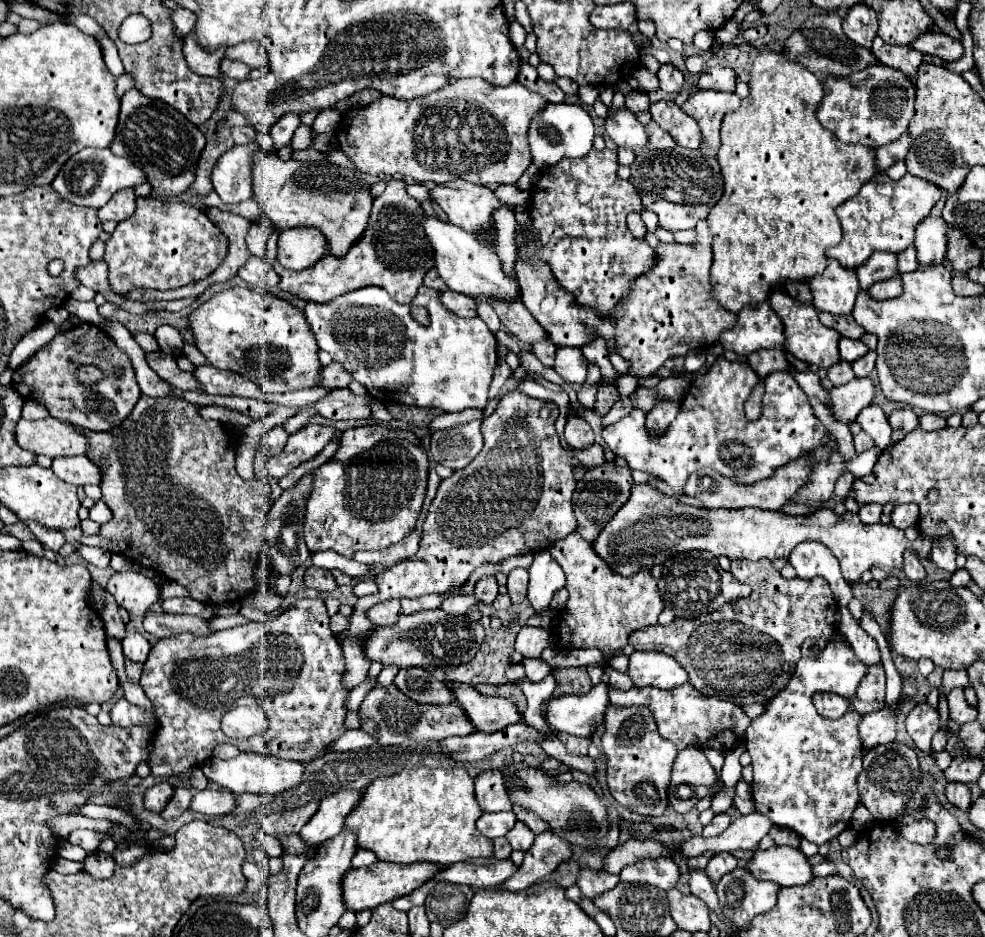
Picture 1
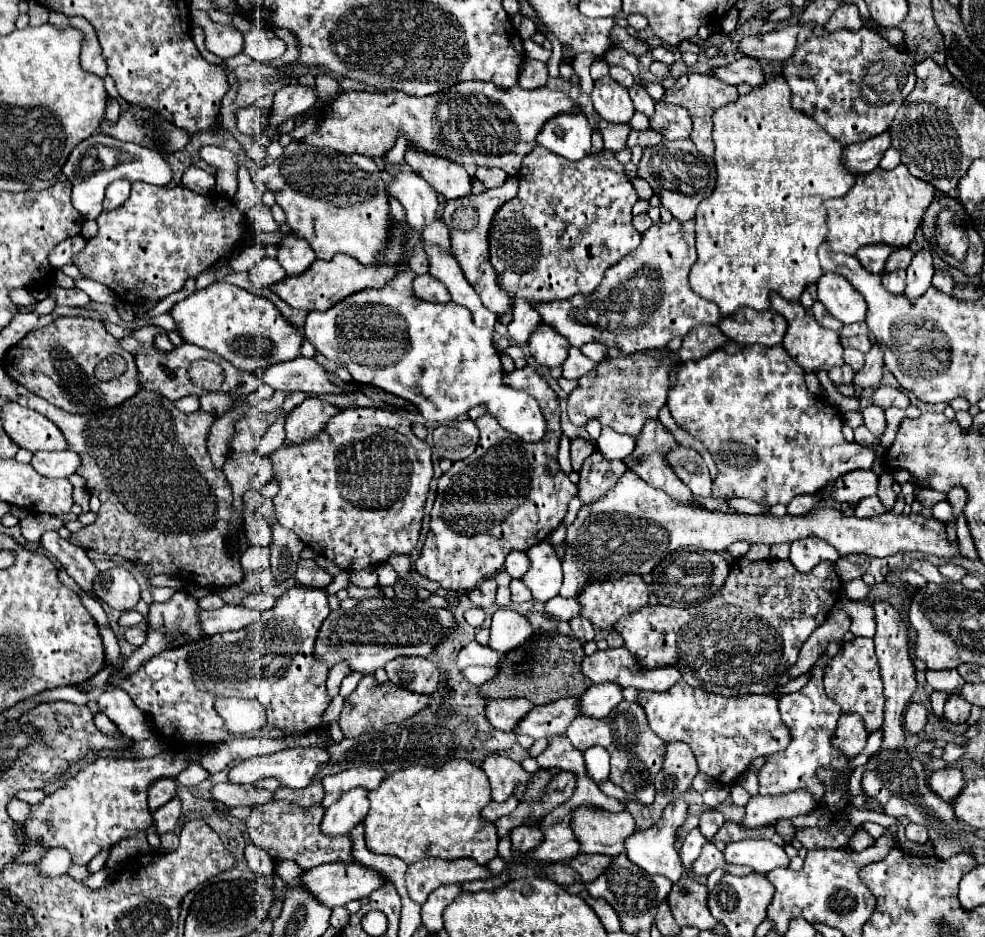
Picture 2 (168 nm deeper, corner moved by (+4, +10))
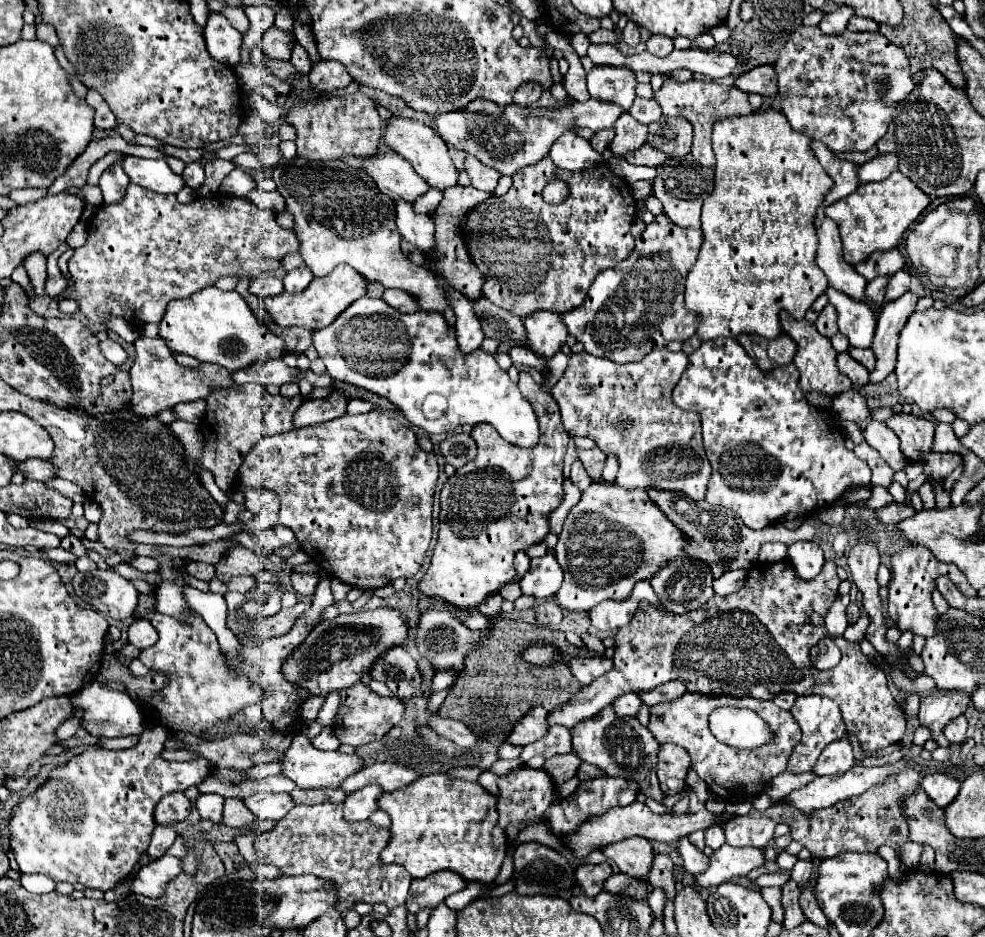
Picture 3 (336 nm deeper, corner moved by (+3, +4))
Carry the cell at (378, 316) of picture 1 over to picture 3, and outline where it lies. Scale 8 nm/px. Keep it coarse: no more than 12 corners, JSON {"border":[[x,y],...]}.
{"border":[[349,304],[313,346],[333,380],[429,434],[537,416],[493,354],[441,314]]}

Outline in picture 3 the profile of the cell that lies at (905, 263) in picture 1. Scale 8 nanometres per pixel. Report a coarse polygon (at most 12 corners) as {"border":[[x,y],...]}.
{"border":[[887,276],[869,280],[865,296],[881,308]]}

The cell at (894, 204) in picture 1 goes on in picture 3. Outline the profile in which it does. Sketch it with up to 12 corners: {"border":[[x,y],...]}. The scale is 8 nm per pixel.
{"border":[[897,170],[825,214],[845,260],[897,248],[931,198]]}

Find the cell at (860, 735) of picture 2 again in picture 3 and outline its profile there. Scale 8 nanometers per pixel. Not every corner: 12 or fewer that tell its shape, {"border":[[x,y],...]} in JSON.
{"border":[[847,738],[825,746],[811,772],[815,776],[847,772],[855,766]]}

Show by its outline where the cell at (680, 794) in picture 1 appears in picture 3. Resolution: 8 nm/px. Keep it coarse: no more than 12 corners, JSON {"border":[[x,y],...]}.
{"border":[[681,746],[657,752],[657,776],[685,776],[691,766]]}

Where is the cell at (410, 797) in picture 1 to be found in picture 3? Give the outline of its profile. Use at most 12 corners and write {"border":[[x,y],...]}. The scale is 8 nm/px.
{"border":[[421,776],[385,792],[385,864],[491,884],[507,854],[497,798]]}

